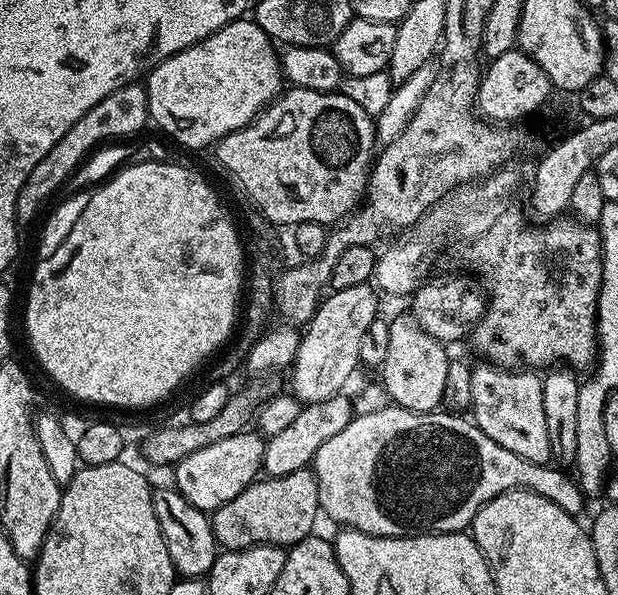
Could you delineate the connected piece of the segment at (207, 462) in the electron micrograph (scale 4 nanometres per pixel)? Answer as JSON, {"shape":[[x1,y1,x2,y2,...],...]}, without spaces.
{"shape":[[258,432,225,436,225,440,217,440,217,444,205,444,205,448,197,448,193,456,185,456,185,460,175,463,174,489,183,494,185,500,189,500,197,509,213,512,221,508,221,504,233,500,233,496,245,492,245,488,249,488,252,482,260,477,266,447,263,435]]}

